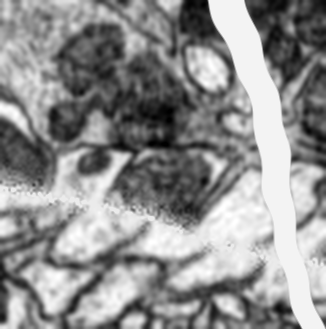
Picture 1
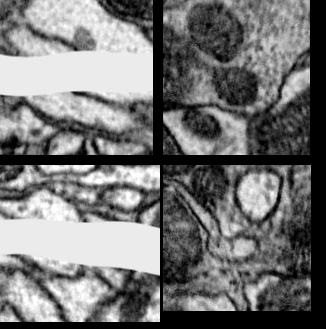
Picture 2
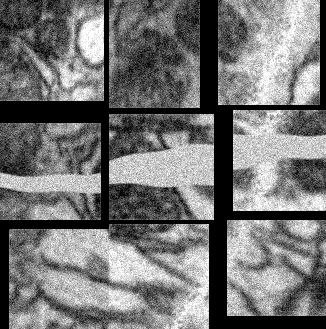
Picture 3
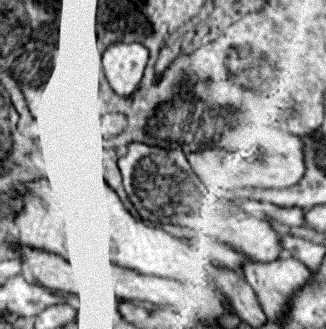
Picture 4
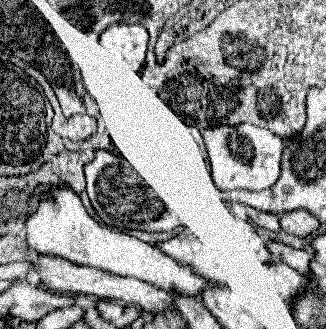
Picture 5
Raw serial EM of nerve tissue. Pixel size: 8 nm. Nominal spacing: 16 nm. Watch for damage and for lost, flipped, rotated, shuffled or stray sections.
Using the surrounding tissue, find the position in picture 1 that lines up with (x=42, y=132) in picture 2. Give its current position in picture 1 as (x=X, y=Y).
(x=252, y=296)

